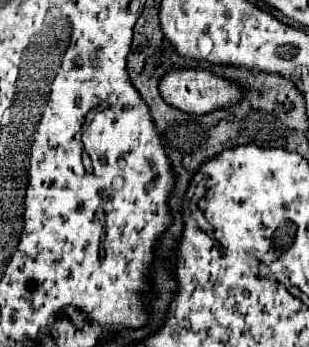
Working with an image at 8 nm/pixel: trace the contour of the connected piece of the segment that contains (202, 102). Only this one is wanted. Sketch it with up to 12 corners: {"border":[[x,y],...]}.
{"border":[[173,70],[165,102],[207,114],[237,102],[241,90],[209,70]]}

